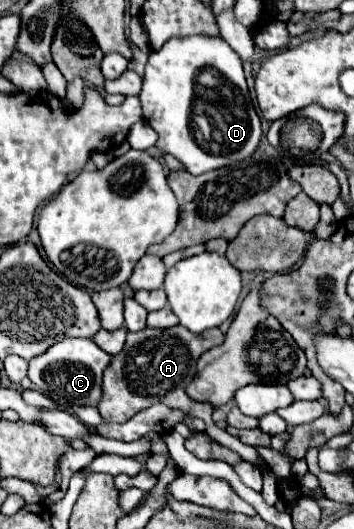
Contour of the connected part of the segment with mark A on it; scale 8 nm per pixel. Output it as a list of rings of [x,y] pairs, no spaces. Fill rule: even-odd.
[[[175,325],[169,329],[145,327],[143,331],[137,331],[137,333],[127,331],[127,339],[125,339],[121,353],[117,353],[111,359],[111,363],[105,367],[105,373],[103,373],[103,385],[101,385],[103,397],[97,403],[101,417],[107,423],[125,423],[135,413],[139,413],[155,403],[163,403],[167,407],[177,407],[181,411],[189,411],[191,417],[203,419],[206,425],[205,432],[212,439],[239,454],[244,461],[260,465],[262,459],[254,447],[243,444],[238,438],[216,426],[212,419],[213,405],[211,403],[193,401],[185,393],[187,385],[195,377],[197,359],[205,351],[209,351],[211,347],[217,347],[221,343],[223,343],[223,333],[219,329],[207,329],[199,335],[187,331],[183,325]]]

